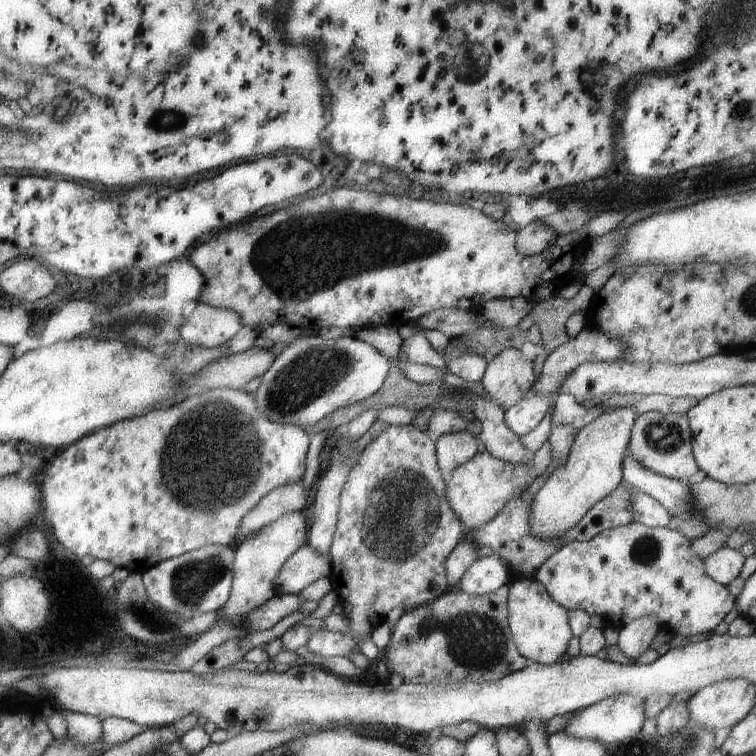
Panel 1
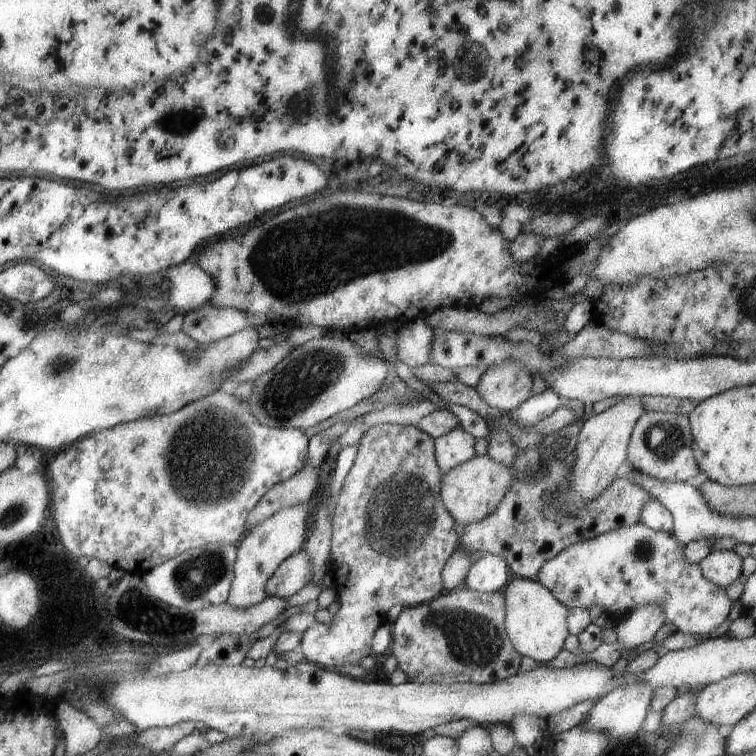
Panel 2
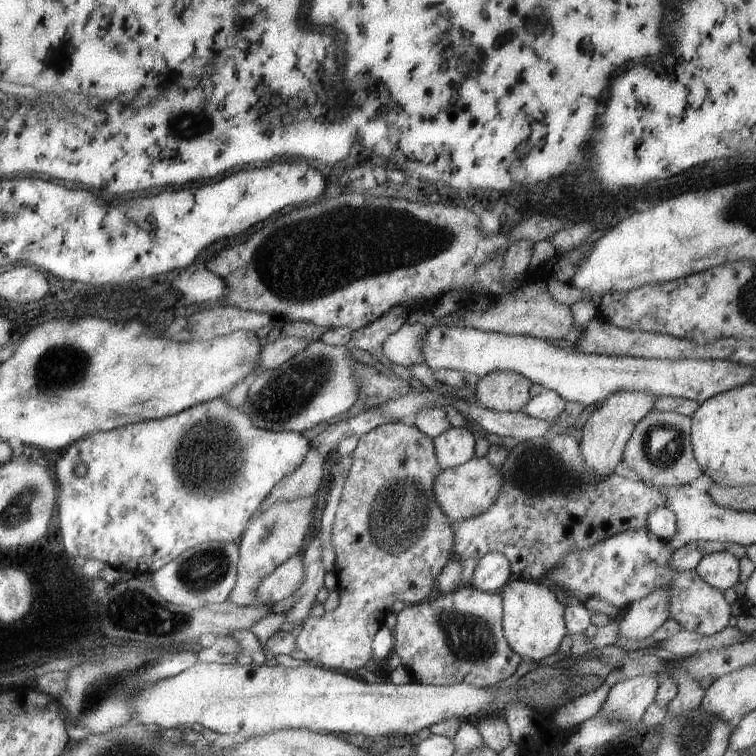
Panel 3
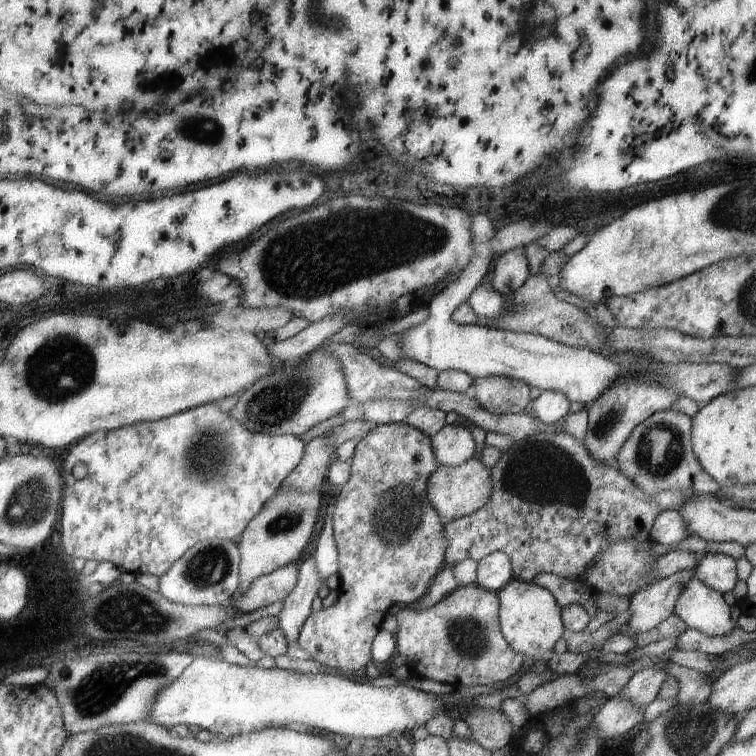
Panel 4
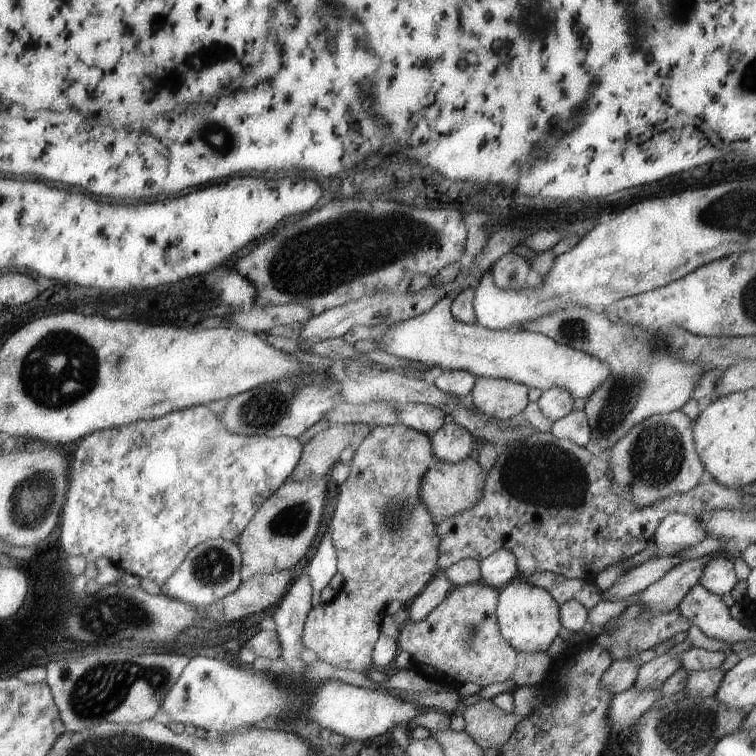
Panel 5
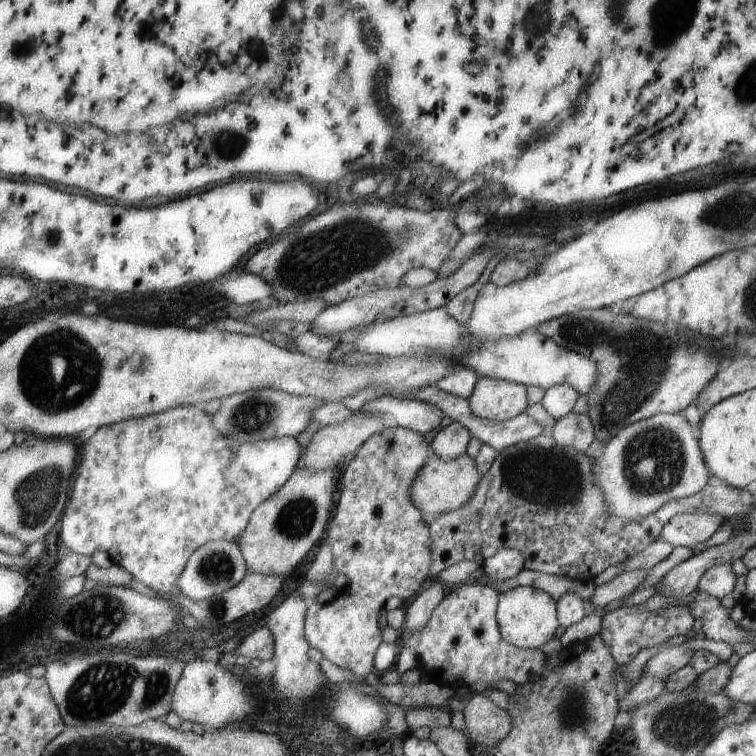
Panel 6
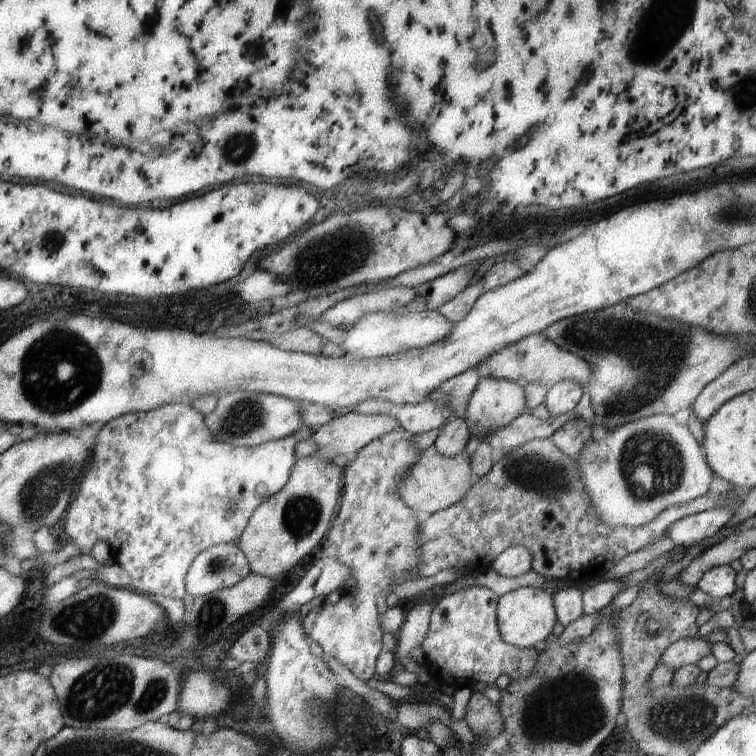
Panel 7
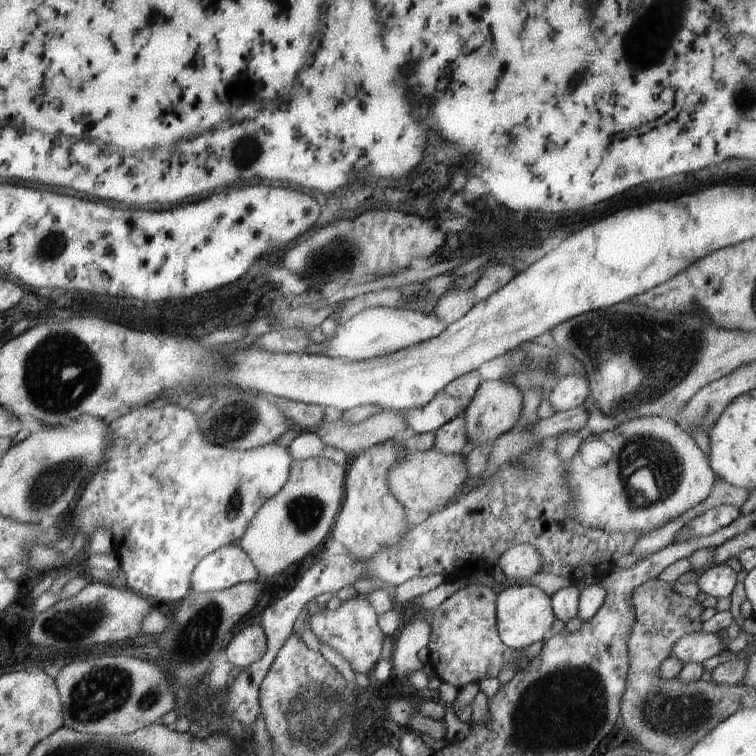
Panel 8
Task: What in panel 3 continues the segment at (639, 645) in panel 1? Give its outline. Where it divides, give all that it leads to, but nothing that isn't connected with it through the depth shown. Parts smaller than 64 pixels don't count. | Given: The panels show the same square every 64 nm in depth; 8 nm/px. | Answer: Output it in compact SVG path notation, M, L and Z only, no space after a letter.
M659 587L624 610L617 626L618 636L627 640L643 640L667 619L668 591Z

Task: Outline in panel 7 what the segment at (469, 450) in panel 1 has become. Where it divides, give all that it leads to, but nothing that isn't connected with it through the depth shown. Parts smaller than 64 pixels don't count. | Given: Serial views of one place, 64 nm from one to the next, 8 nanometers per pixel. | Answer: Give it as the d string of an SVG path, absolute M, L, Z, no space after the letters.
M456 418L443 423L443 428L439 429L432 445L440 455L452 457L464 452L465 443L470 436L467 423L463 419Z

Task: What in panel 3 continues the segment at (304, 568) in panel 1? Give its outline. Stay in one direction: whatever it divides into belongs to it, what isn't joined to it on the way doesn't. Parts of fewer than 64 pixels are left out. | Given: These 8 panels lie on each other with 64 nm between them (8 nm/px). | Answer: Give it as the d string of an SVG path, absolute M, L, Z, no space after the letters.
M294 554L270 572L256 588L259 603L273 604L293 595L304 577L303 559Z

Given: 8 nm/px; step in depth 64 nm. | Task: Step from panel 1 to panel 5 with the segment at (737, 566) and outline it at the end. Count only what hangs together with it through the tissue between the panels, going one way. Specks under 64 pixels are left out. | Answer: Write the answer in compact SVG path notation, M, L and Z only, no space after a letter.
M726 557L709 559L699 575L698 582L710 593L721 596L730 592L737 582L733 563Z

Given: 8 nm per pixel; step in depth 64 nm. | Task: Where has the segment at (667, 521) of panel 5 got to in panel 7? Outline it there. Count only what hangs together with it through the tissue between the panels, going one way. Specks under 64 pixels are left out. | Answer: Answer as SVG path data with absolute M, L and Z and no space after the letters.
M711 509L687 515L669 524L664 536L669 537L675 547L689 547L711 539L732 515L725 509Z

